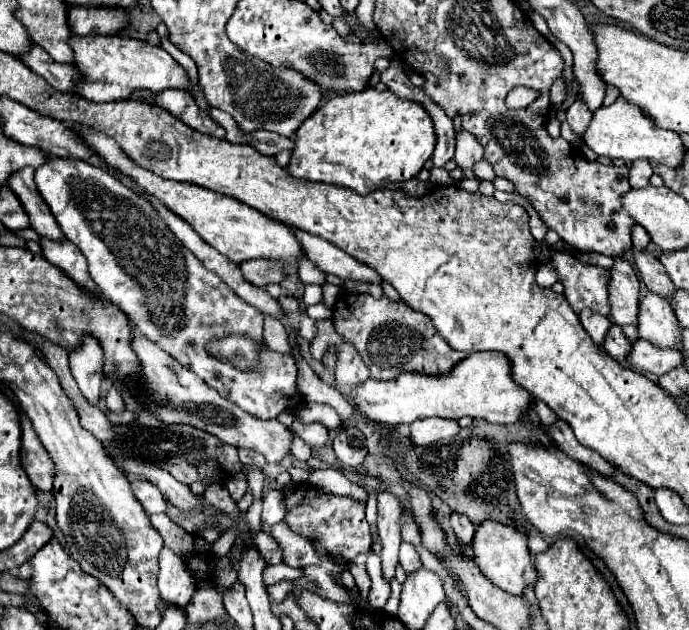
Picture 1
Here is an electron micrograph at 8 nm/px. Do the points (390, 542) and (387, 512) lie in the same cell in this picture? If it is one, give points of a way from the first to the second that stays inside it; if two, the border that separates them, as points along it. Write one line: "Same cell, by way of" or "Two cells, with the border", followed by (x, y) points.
Same cell, by way of (391, 532)

